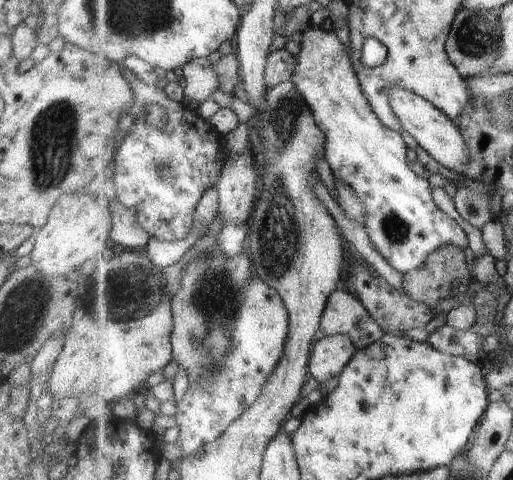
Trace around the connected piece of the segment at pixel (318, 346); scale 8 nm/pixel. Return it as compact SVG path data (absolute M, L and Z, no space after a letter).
M340 334L324 337L315 344L310 362L311 376L319 384L341 376L357 355L357 350L350 336Z

